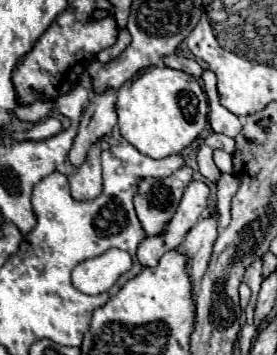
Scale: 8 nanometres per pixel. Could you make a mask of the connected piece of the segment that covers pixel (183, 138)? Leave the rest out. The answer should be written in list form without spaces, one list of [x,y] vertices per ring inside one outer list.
[[[160,65],[148,67],[130,85],[122,85],[116,95],[116,113],[122,137],[152,159],[180,153],[206,127],[208,97],[198,79],[186,71]]]

